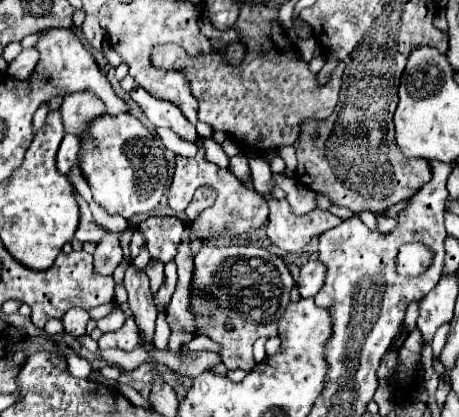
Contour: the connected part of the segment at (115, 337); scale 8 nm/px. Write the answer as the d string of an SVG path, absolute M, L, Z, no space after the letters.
M127 318L121 330L103 334L99 338L99 348L101 350L105 350L105 348L119 348L119 350L131 352L137 344L139 344L139 330L137 330L133 318Z

